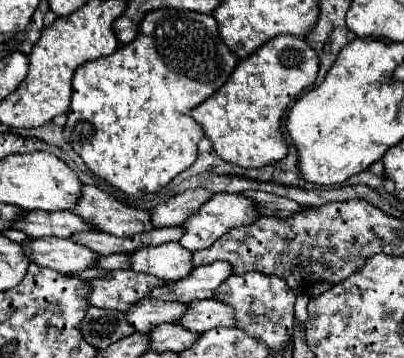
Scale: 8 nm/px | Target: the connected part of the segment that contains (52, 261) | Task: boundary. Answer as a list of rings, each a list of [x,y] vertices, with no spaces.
[[[34,238],[22,242],[22,250],[30,262],[52,268],[56,272],[82,272],[96,262],[98,254],[92,254],[86,246],[72,242],[70,238]]]

